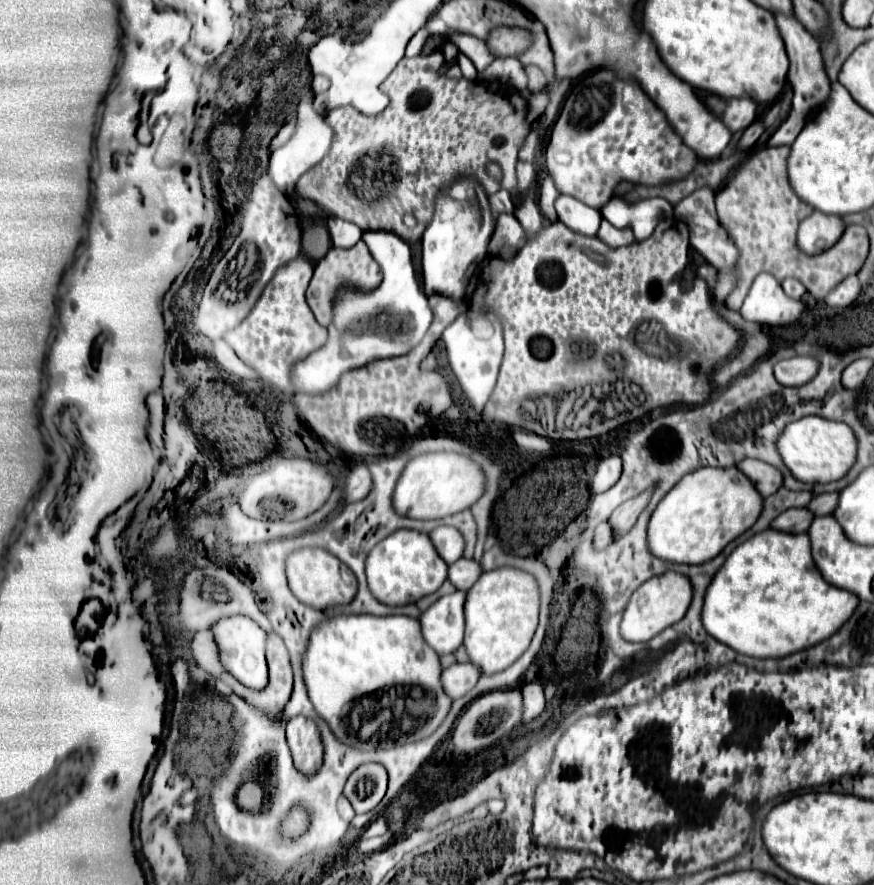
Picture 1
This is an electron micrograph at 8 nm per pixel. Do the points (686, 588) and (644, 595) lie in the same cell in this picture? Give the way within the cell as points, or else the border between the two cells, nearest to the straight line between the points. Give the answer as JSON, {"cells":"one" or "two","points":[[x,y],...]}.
{"cells":"one","points":[[664,602]]}

